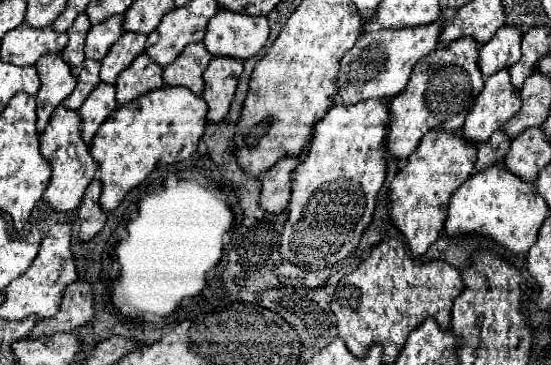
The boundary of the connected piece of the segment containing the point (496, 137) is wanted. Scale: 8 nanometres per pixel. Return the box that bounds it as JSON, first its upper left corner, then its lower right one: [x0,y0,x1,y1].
[475,129,511,171]

